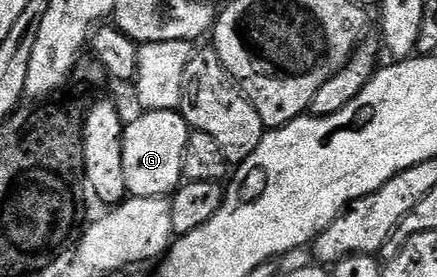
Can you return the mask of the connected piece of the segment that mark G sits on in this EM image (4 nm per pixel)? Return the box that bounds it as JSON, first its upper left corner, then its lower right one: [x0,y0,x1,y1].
[122,110,190,197]

